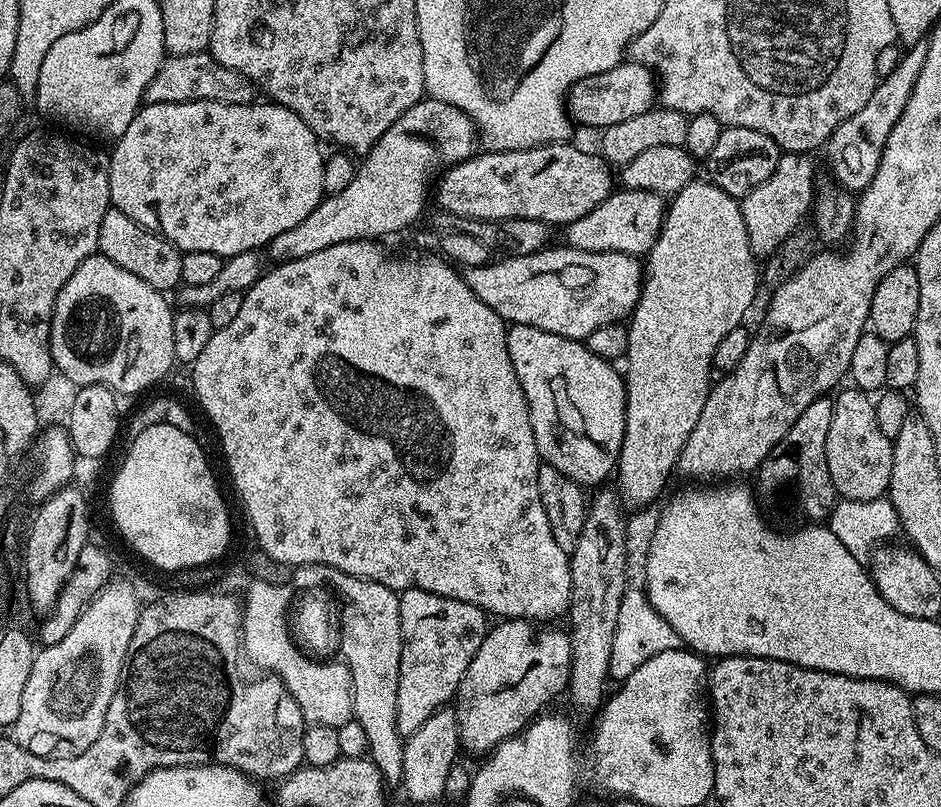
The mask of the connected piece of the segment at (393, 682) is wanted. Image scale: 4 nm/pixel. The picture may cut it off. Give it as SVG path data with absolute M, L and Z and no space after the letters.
M301 564L292 573L291 583L296 588L303 584L332 584L332 588L340 588L344 592L344 600L352 604L348 612L344 612L344 643L341 655L348 662L350 678L352 679L352 715L362 722L366 730L368 756L378 766L385 785L399 785L404 779L403 754L405 737L401 736L396 719L398 718L398 678L400 677L400 659L402 658L402 626L400 625L400 597L393 589L382 586L373 580L363 580L357 576L346 574L342 570L334 570L334 566L325 564Z

